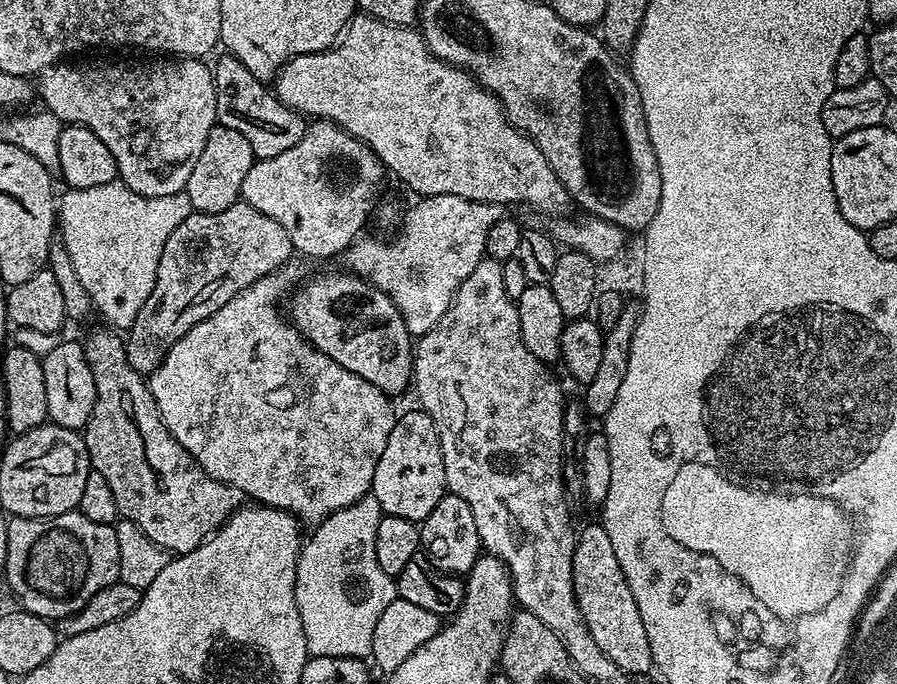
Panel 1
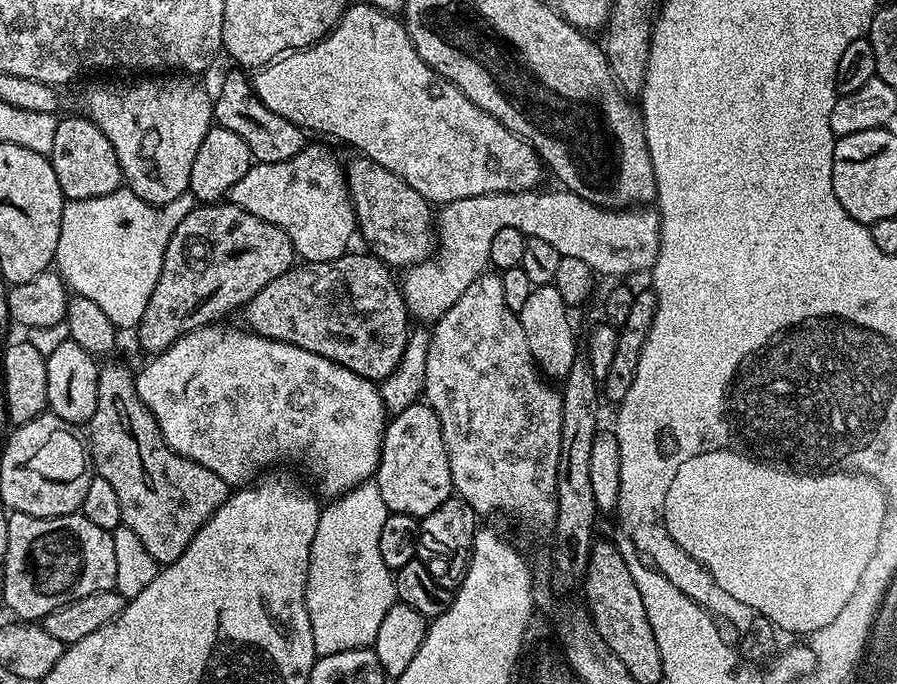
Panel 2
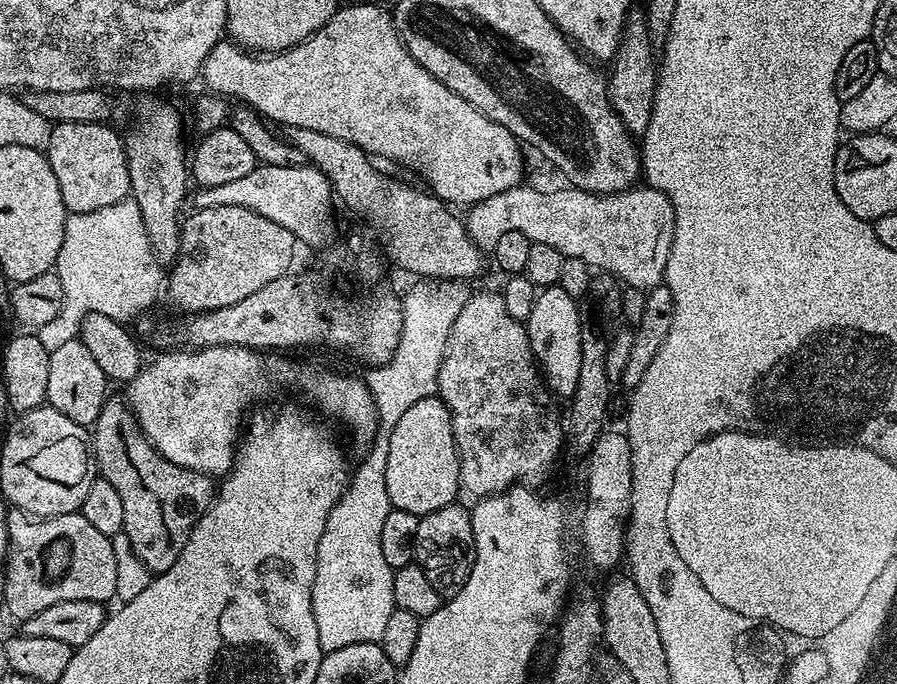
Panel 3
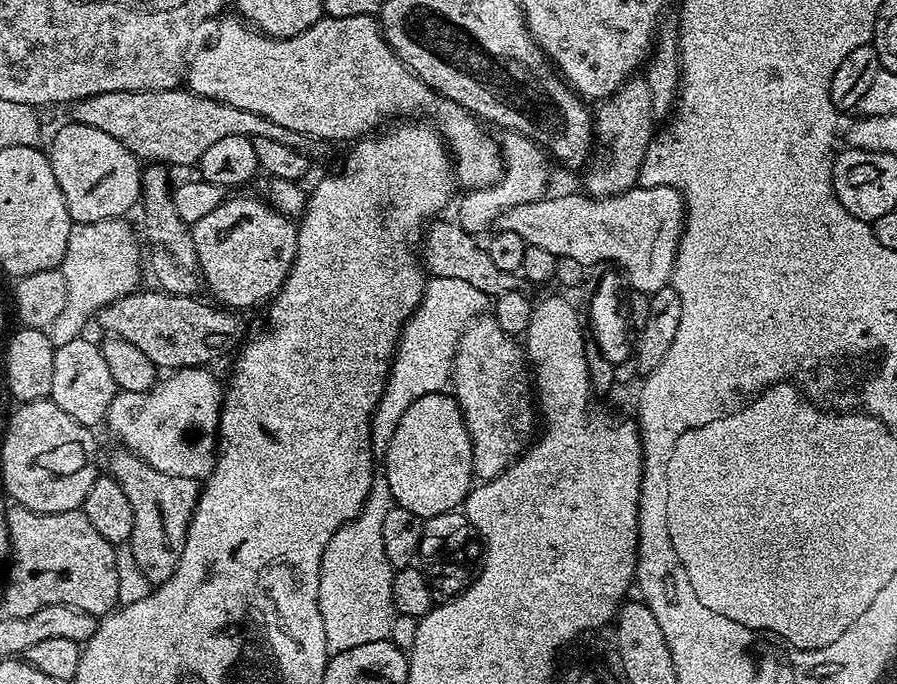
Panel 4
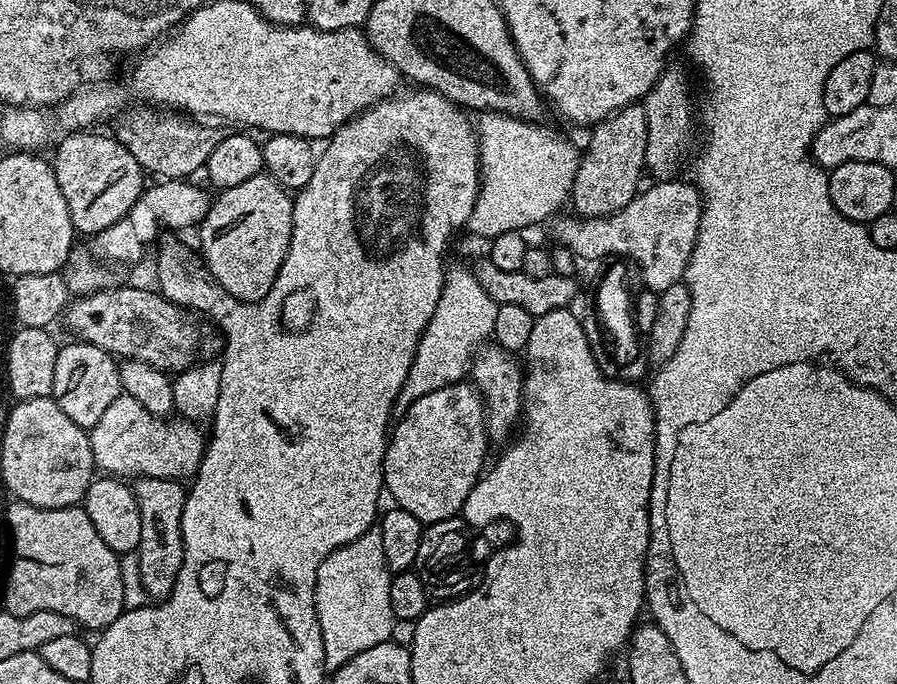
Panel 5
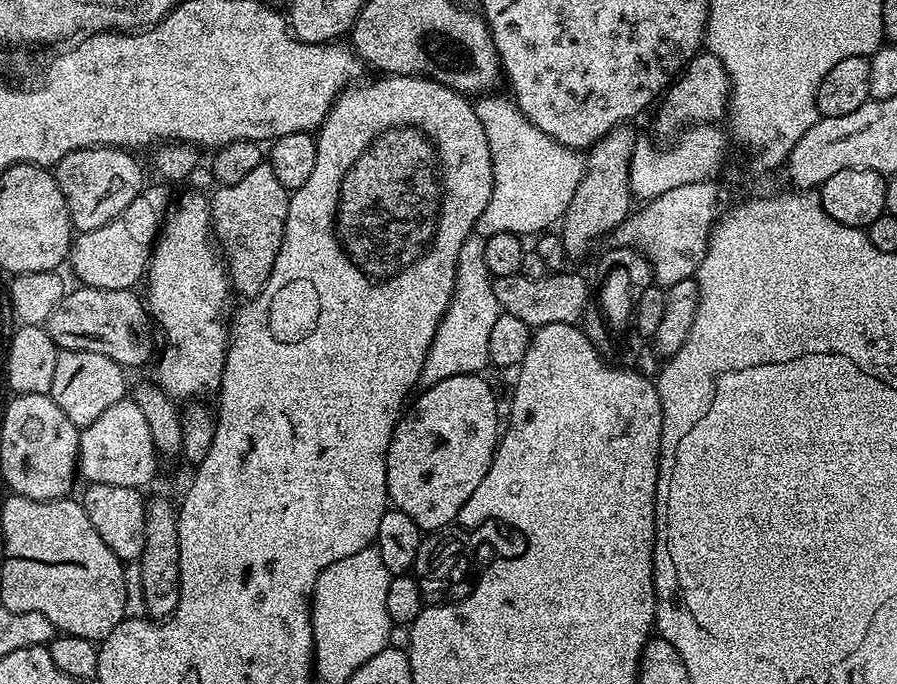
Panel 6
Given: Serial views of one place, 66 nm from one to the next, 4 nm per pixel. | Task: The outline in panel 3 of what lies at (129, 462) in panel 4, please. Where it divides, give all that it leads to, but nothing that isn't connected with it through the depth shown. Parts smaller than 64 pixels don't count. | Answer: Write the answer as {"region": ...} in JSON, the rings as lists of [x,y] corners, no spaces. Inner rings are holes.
{"region":[[[123,399],[105,400],[90,436],[90,451],[95,471],[114,486],[122,501],[123,532],[130,538],[134,554],[154,574],[170,570],[192,527],[216,499],[213,477],[170,462],[140,431],[136,415]]]}

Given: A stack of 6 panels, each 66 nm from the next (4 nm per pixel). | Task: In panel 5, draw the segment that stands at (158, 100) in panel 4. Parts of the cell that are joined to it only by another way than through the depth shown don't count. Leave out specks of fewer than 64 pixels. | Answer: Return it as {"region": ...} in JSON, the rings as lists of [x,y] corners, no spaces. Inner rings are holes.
{"region":[[[148,106],[132,107],[136,108],[130,109],[128,116],[121,115],[115,121],[114,135],[122,147],[134,154],[134,162],[138,162],[145,173],[152,175],[153,172],[156,178],[166,180],[187,180],[195,177],[195,172],[207,165],[210,153],[220,141],[221,129],[207,128],[204,125],[207,123],[193,122],[187,115],[172,110],[161,114]]]}

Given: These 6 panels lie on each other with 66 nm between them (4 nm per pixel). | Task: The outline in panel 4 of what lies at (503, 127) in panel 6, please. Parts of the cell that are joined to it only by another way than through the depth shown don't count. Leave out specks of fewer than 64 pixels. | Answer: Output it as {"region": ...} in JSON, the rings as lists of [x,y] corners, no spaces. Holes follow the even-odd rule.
{"region":[[[505,131],[499,137],[500,154],[504,158],[504,173],[496,184],[489,188],[478,188],[464,194],[460,200],[460,217],[458,223],[461,228],[473,234],[487,233],[488,223],[508,208],[513,208],[526,202],[545,199],[548,188],[548,164],[550,157],[539,144],[526,138],[518,132]]]}

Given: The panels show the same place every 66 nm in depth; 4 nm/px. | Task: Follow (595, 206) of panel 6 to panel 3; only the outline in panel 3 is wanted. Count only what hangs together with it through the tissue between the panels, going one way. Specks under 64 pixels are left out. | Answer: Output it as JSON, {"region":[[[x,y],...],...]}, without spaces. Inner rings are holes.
{"region":[[[643,11],[629,12],[620,38],[620,45],[616,55],[610,61],[612,73],[607,73],[606,83],[612,109],[618,114],[626,130],[636,138],[643,137],[646,126],[650,126],[650,114],[654,110],[658,68],[654,60],[652,64],[652,51],[654,51],[654,45],[652,37],[648,35],[648,24],[644,20]]]}

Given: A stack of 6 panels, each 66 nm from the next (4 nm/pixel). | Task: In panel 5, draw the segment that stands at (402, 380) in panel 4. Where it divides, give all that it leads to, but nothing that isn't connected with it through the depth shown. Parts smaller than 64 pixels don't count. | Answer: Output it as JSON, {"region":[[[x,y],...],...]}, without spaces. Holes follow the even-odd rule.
{"region":[[[449,267],[434,316],[419,340],[410,373],[395,400],[395,415],[403,415],[418,398],[448,385],[461,383],[467,377],[472,357],[491,337],[498,308],[499,305],[479,285],[475,273],[469,267]]]}

